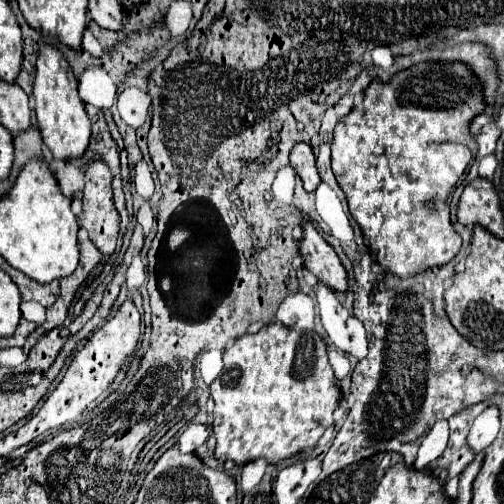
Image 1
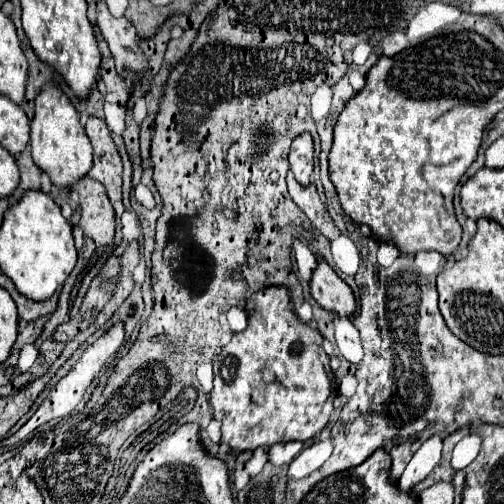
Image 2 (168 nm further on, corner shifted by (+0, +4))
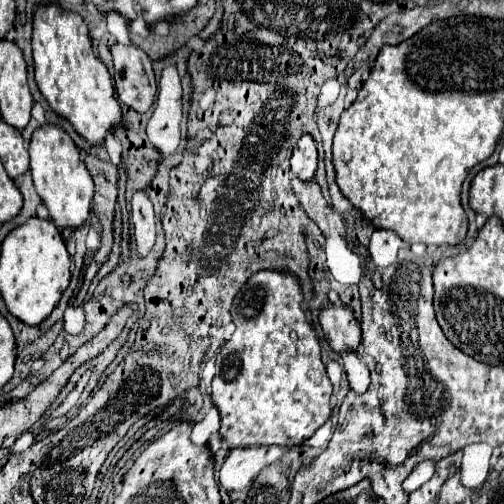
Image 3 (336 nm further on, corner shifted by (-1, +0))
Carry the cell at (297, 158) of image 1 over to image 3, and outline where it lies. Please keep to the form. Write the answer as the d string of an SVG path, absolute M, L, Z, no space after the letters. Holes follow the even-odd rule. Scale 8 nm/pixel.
M304 134L298 144L294 146L292 152L292 172L300 178L300 180L312 180L314 172L316 172L316 144L314 138L310 134Z

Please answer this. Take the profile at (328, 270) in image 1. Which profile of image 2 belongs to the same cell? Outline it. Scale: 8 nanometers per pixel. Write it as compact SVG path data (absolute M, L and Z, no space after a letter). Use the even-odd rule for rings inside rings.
M323 258L317 260L317 268L311 276L311 294L329 312L339 312L343 316L355 312L353 290Z

